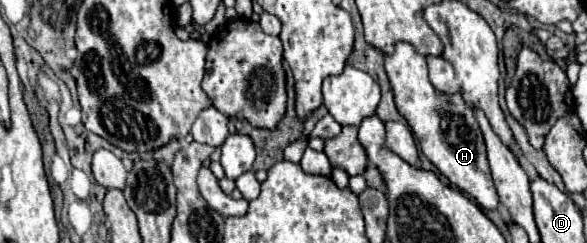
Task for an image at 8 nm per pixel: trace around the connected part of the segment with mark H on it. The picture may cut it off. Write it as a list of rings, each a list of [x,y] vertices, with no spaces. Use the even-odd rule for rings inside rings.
[[[398,42],[394,54],[384,56],[384,64],[392,84],[396,108],[416,134],[424,156],[438,168],[442,176],[450,180],[452,188],[472,196],[484,210],[496,210],[498,194],[490,176],[486,146],[474,110],[470,110],[462,98],[458,98],[458,94],[446,96],[436,92],[428,80],[426,58],[420,56],[410,44]]]

